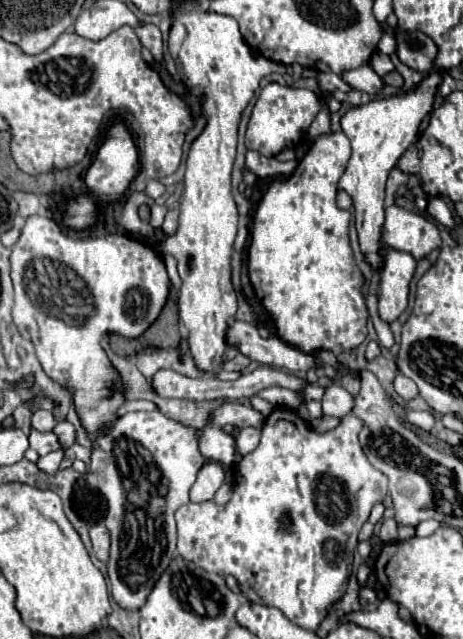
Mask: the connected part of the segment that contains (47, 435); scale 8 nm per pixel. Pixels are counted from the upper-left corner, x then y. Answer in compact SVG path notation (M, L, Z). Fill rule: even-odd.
M31 430L29 444L31 444L33 450L39 452L39 456L45 456L45 454L61 448L59 438L53 432L37 432L37 430Z

